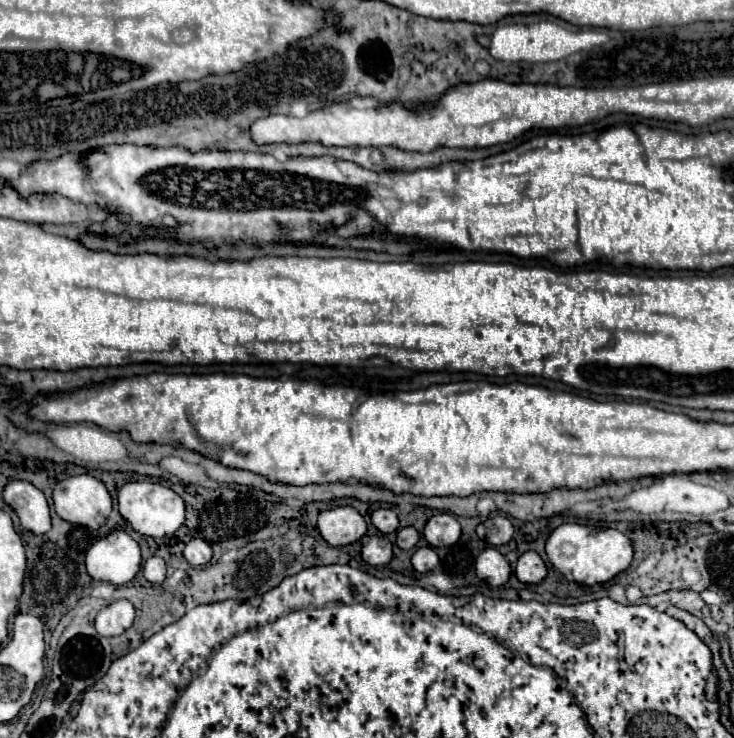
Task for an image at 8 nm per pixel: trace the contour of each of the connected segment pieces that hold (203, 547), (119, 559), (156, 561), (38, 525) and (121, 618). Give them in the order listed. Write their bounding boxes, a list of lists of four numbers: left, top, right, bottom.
[[184,539,212,567],[86,531,140,585],[142,557,166,583],[4,481,50,535],[96,599,134,637]]

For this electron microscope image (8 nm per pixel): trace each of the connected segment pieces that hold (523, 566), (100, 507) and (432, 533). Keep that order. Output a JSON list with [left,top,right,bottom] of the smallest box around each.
[[516,551,546,583],[54,475,112,529],[424,513,460,547]]

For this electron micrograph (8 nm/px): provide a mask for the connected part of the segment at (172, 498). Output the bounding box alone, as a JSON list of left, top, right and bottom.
[118,481,186,537]

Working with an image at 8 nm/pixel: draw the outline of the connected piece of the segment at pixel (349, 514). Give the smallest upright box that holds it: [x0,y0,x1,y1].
[318,507,366,547]

